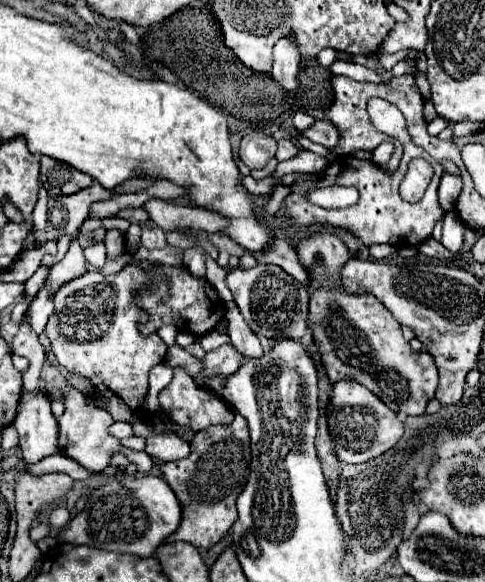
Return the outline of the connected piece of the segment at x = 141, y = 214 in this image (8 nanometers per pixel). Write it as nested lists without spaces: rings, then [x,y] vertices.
[[[128,208],[128,210],[122,210],[122,212],[118,212],[118,218],[126,218],[132,224],[150,222],[150,216],[148,216],[148,212],[144,208]]]

